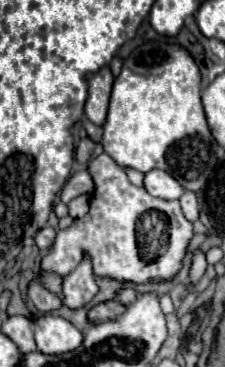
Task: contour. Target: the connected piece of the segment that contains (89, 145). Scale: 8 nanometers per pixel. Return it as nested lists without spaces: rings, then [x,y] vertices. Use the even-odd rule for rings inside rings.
[[[86,138],[86,140],[82,140],[82,142],[78,144],[78,148],[76,148],[76,160],[78,160],[80,164],[88,164],[90,158],[92,158],[92,152],[94,152],[94,142],[92,142],[90,138]]]

